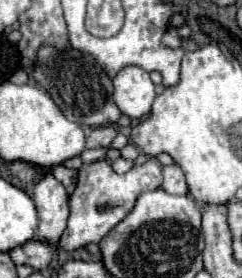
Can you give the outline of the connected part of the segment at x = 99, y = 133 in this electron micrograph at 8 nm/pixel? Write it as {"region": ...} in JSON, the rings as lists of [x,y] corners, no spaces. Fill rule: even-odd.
{"region":[[[109,126],[103,128],[93,128],[93,132],[87,136],[87,148],[99,148],[99,146],[107,146],[113,138],[115,138],[115,130]]]}

